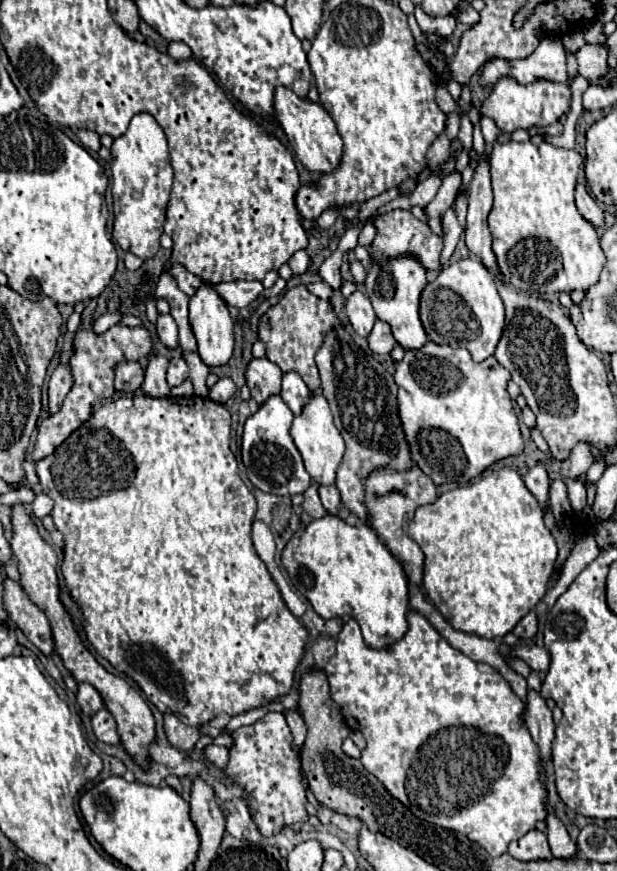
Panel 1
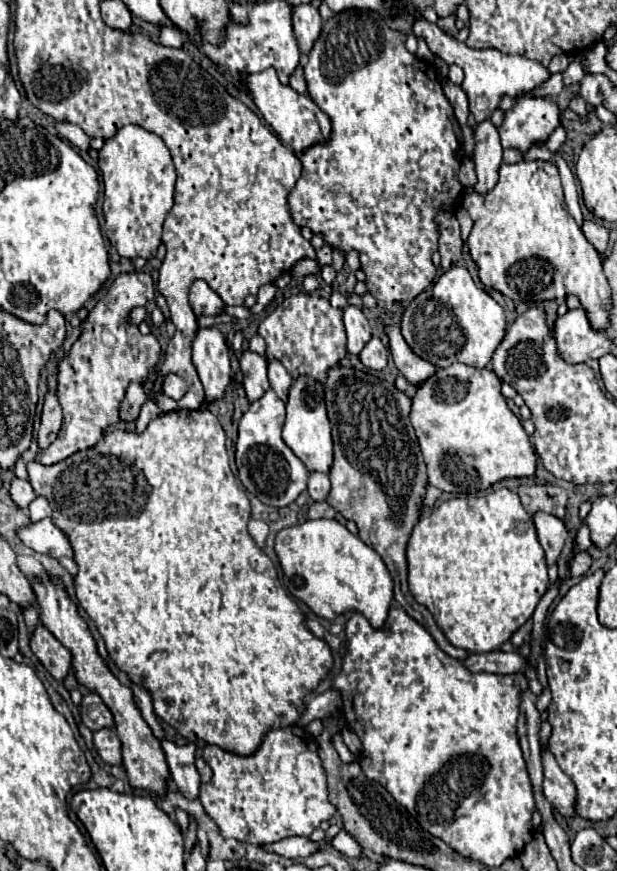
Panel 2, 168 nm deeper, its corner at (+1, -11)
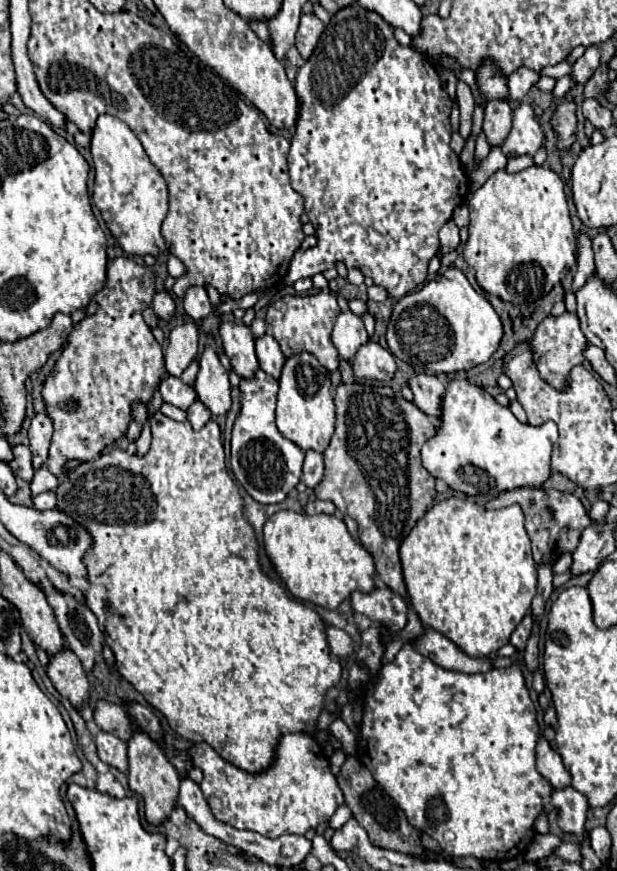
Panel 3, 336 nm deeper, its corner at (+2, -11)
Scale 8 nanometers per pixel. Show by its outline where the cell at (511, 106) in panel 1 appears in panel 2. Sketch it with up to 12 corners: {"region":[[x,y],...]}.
{"region":[[520,97],[498,127],[502,147],[528,151],[560,125],[546,97]]}

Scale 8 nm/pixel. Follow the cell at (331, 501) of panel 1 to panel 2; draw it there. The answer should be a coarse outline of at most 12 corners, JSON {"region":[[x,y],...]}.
{"region":[[310,473],[308,493],[314,501],[326,501],[330,479],[326,473]]}

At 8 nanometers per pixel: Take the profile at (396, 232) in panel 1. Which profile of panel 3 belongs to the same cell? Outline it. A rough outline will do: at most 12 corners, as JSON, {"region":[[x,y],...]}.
{"region":[[355,3],[297,71],[317,245],[405,297],[469,193],[435,67]]}

